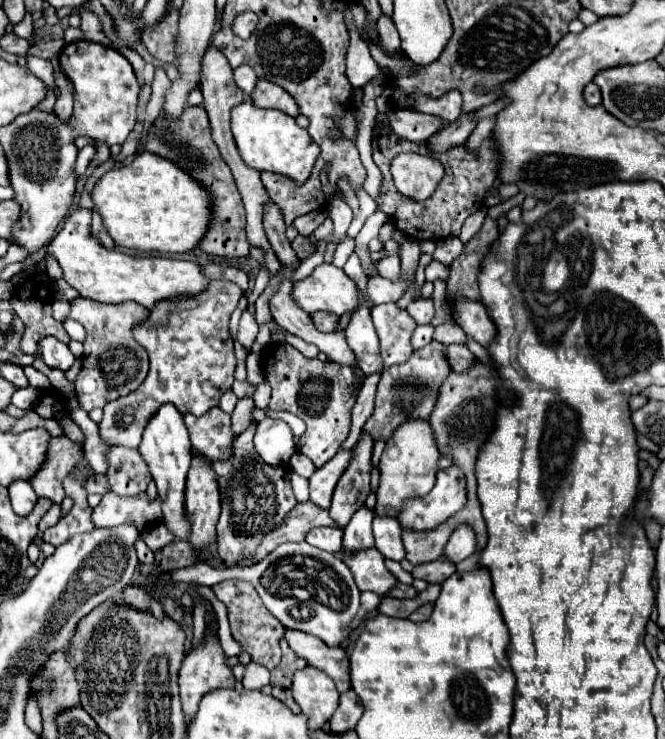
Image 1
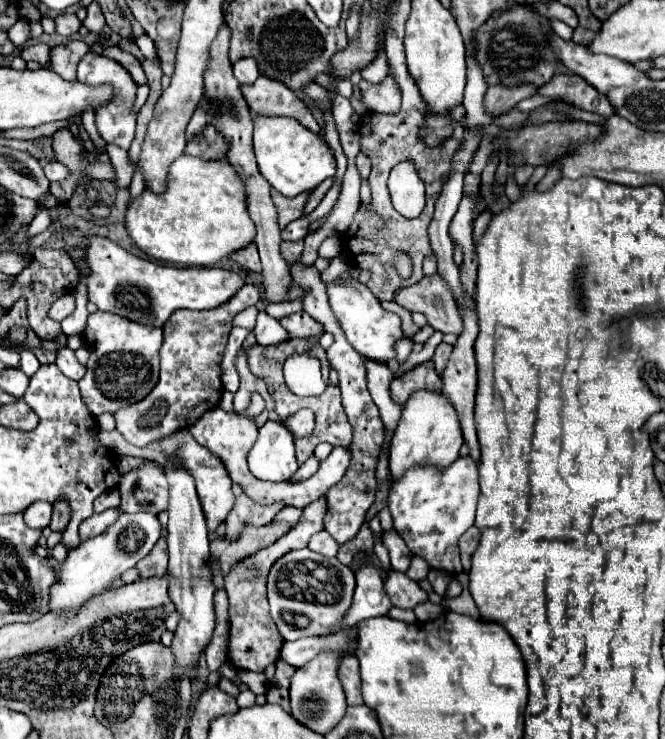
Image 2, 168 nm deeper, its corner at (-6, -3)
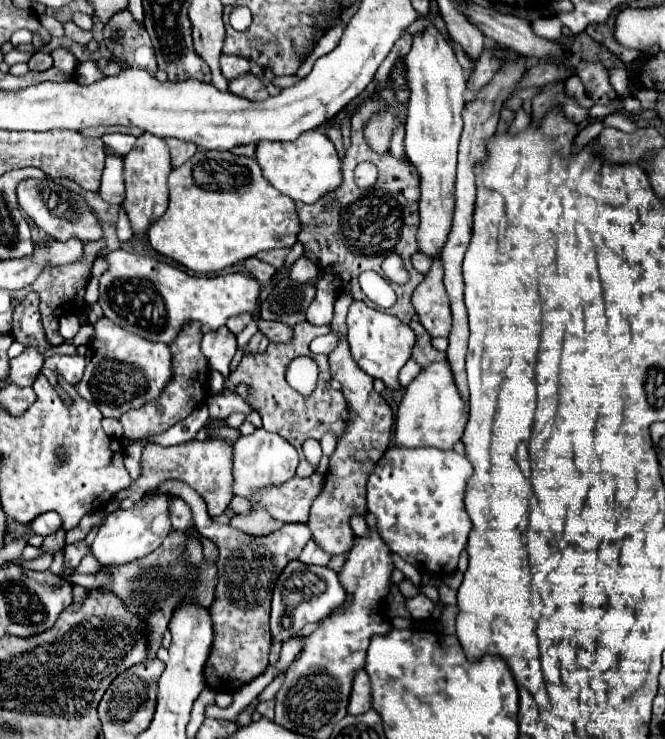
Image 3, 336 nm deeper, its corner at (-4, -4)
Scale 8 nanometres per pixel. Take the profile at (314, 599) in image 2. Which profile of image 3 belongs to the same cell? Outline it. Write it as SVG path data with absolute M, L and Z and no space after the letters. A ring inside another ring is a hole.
M299 559L291 561L277 579L277 585L273 589L273 601L271 601L271 635L275 641L287 641L293 633L301 631L307 623L323 621L333 609L343 605L347 593L345 587L339 583L339 577L329 567L319 565L305 565ZM289 619L289 627L283 625L283 621Z

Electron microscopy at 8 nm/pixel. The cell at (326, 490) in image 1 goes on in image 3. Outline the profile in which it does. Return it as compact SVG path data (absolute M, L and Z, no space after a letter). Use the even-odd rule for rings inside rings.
M167 479L161 483L161 489L173 495L179 495L193 513L193 523L203 537L209 537L219 547L219 583L215 601L209 607L213 619L213 647L211 655L205 663L205 679L209 687L217 691L235 691L241 685L253 681L267 669L267 657L271 649L271 633L269 633L269 609L271 609L271 591L283 567L297 559L303 551L305 543L311 539L307 523L287 523L277 533L265 537L245 535L231 525L221 525L207 515L205 501L199 493L195 493L189 485Z

